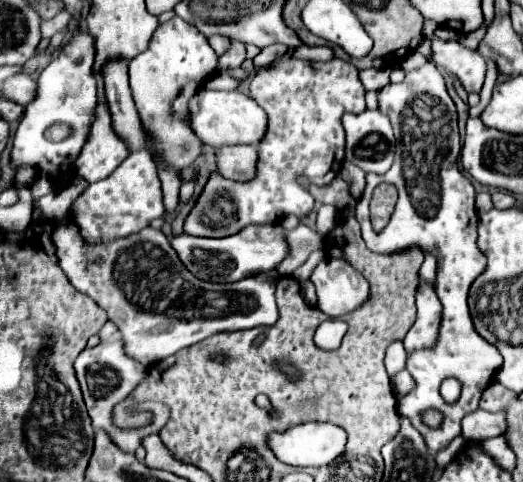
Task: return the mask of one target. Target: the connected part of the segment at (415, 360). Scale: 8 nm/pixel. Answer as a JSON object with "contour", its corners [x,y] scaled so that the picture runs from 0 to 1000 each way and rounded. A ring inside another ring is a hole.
{"contour":[[[815,131],[792,147],[776,151],[776,164],[769,172],[742,172],[738,180],[730,180],[723,189],[723,222],[734,239],[742,239],[753,276],[765,276],[765,301],[772,309],[757,309],[757,334],[750,342],[750,351],[734,363],[719,363],[719,359],[704,359],[700,363],[700,388],[696,400],[686,413],[679,429],[681,454],[688,456],[692,496],[700,500],[700,512],[715,525],[727,529],[746,529],[746,525],[769,525],[784,512],[799,512],[807,525],[826,525],[834,533],[837,546],[837,562],[834,562],[834,612],[845,624],[845,678],[841,678],[841,707],[834,716],[834,724],[811,724],[799,732],[784,732],[780,737],[780,753],[776,766],[780,774],[792,782],[795,790],[795,807],[780,820],[769,824],[761,832],[761,857],[776,861],[788,882],[807,898],[815,923],[826,936],[841,936],[849,927],[857,927],[857,919],[880,902],[880,873],[891,857],[910,853],[914,849],[914,828],[918,815],[937,799],[937,790],[948,782],[956,757],[960,757],[960,737],[956,728],[925,707],[925,699],[918,699],[906,683],[899,645],[895,645],[895,600],[902,591],[902,583],[925,562],[929,554],[929,529],[914,517],[910,508],[910,467],[914,467],[914,442],[910,442],[910,425],[906,425],[906,388],[902,380],[880,359],[876,351],[876,322],[880,322],[880,280],[876,280],[876,239],[872,239],[872,222],[853,189],[853,172],[849,160],[841,156],[841,147],[834,143],[830,131]],[[784,305],[807,305],[815,313],[803,317],[780,317]],[[727,380],[750,380],[761,388],[761,421],[757,434],[742,459],[742,467],[734,471],[730,483],[715,483],[707,461],[706,421],[711,411],[715,388]],[[849,786],[876,786],[883,795],[883,820],[876,828],[872,840],[853,840],[849,828],[841,824],[841,799]],[[830,849],[845,857],[845,878],[841,886],[818,886],[807,873],[807,857]]]}

